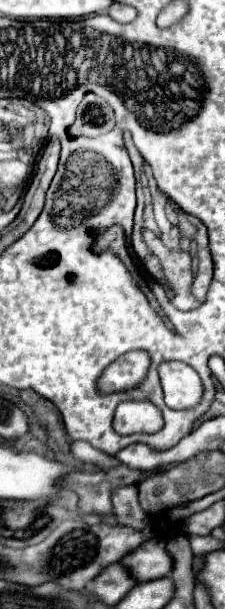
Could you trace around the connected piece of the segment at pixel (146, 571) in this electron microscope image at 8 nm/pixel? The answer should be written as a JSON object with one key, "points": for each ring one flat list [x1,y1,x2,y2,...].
{"points":[[152,538,144,542,140,550,134,550,122,562,124,566,128,566,128,570,132,570,132,574,136,574,136,578,140,578,140,582,164,578,174,568,174,560,168,554,166,542,162,538]]}

